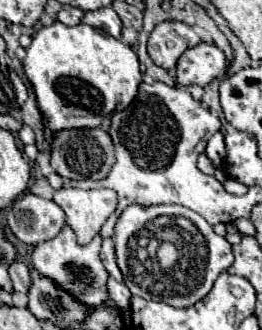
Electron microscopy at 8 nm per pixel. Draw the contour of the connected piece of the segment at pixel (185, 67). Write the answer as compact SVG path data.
M199 42L177 60L177 84L207 86L211 80L225 76L225 70L225 54L213 44Z

